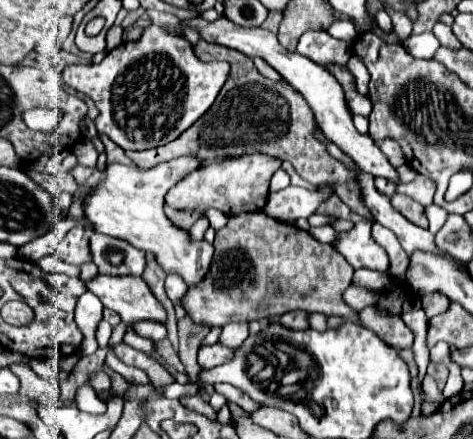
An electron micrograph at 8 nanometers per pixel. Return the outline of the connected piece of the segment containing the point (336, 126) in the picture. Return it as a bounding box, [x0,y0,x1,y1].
[183,17,399,183]

